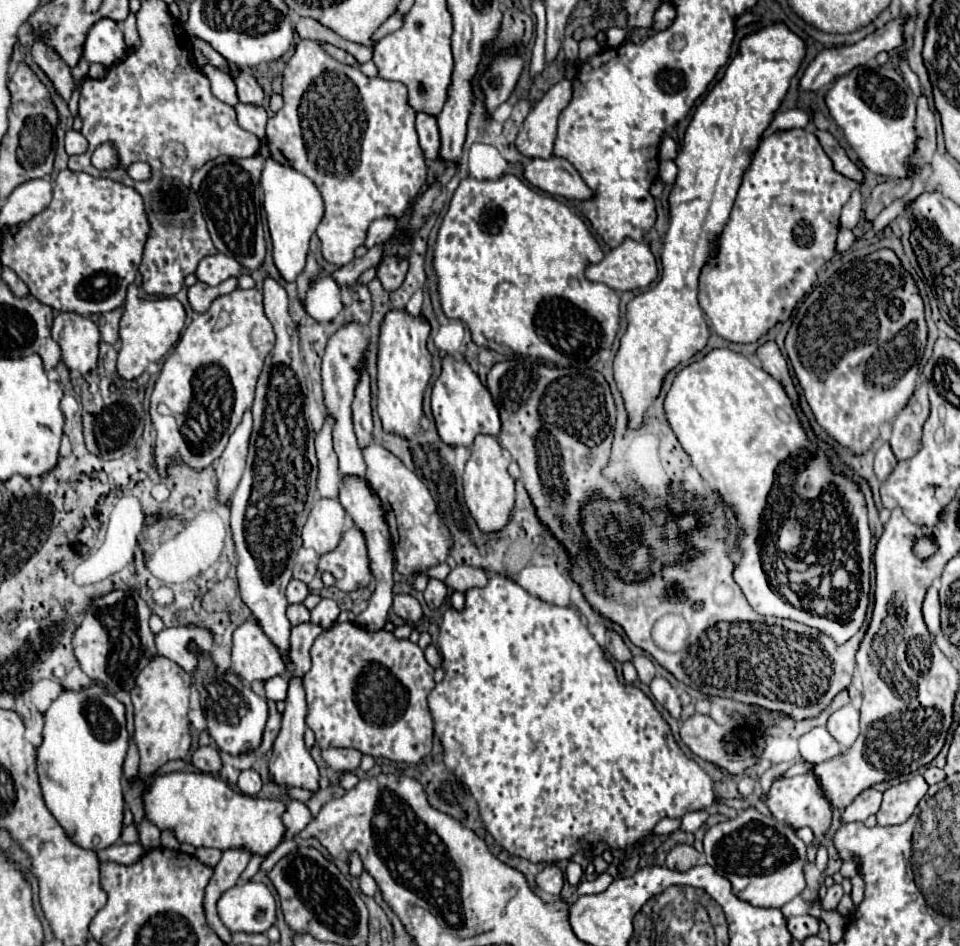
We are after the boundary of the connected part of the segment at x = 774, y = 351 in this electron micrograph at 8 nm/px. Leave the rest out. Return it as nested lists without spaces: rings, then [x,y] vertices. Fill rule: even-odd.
[[[767,341],[763,345],[757,347],[757,357],[761,361],[761,367],[771,375],[775,377],[783,389],[793,397],[795,395],[795,387],[793,387],[793,381],[789,377],[789,367],[787,367],[787,361],[785,357],[781,355],[779,347],[773,343],[773,341]]]

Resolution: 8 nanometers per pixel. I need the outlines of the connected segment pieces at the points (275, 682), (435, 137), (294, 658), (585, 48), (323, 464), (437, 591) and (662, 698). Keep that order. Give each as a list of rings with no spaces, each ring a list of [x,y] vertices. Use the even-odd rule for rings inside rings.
[[[275,675],[275,677],[271,677],[271,679],[267,679],[263,683],[263,689],[265,689],[265,697],[267,699],[283,701],[285,695],[287,695],[287,681],[285,681],[285,677]]]
[[[425,113],[417,115],[417,135],[419,135],[419,147],[423,149],[425,159],[437,159],[439,155],[439,131],[437,131],[437,119],[427,117]]]
[[[311,621],[291,627],[289,651],[287,651],[289,661],[286,664],[288,679],[301,677],[309,671],[311,668],[310,649],[319,633],[323,633],[323,627]]]
[[[584,38],[579,42],[579,59],[580,61],[586,61],[601,50],[602,48],[595,38]]]
[[[327,417],[321,431],[315,435],[315,449],[319,457],[319,483],[317,491],[321,497],[337,497],[339,493],[339,471],[337,471],[337,455],[333,451],[331,433],[333,433],[333,417]]]
[[[429,579],[423,595],[425,595],[427,605],[431,609],[437,609],[445,601],[445,597],[447,597],[447,585],[443,581],[439,581],[439,579]]]
[[[655,677],[649,687],[651,687],[653,697],[655,697],[675,719],[679,719],[679,717],[681,717],[681,701],[679,701],[675,689],[671,687],[671,683],[669,683],[667,679],[663,679],[663,677]]]

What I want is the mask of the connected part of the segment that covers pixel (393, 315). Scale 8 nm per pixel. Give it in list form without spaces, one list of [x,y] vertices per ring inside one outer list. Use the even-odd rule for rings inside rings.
[[[405,311],[387,313],[381,325],[379,355],[377,355],[377,413],[383,423],[383,431],[411,439],[421,429],[423,417],[423,391],[431,379],[431,355],[427,351],[429,323],[423,317],[411,317]]]

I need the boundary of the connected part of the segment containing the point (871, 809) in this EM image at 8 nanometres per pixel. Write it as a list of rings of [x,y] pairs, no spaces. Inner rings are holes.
[[[865,789],[843,813],[841,813],[841,821],[865,821],[869,815],[877,813],[881,807],[881,799],[883,793],[877,789]]]

